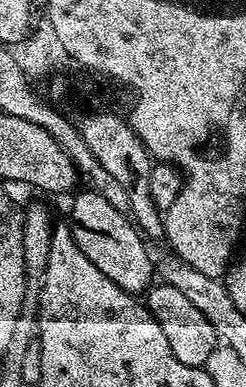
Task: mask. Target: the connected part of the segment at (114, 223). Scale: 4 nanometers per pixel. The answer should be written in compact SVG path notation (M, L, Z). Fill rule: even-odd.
M90 187L82 188L73 199L67 221L73 230L75 243L79 243L79 251L83 251L83 255L87 255L87 259L91 259L91 263L95 263L95 267L99 267L99 271L103 271L103 275L123 291L144 294L154 284L155 261L149 258L146 238L136 224Z

